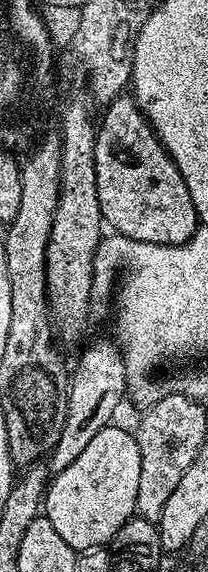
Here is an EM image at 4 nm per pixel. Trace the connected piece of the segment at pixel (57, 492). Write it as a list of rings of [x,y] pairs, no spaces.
[[[118,424],[100,428],[96,437],[64,468],[64,472],[54,474],[49,479],[44,499],[44,516],[52,520],[52,528],[60,532],[60,537],[76,552],[97,550],[113,543],[116,532],[124,528],[128,519],[136,514],[136,492],[140,489],[140,448],[133,433],[121,430]]]

